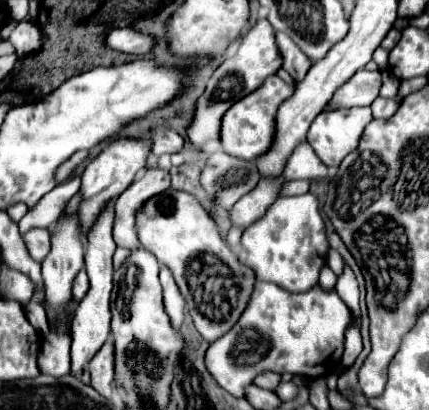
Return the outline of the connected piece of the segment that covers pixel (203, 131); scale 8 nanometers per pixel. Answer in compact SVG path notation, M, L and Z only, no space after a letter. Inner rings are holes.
M261 18L247 32L247 36L243 36L237 52L231 58L223 60L221 66L209 78L203 96L197 100L195 120L187 130L187 138L195 146L203 146L209 140L219 140L219 124L221 124L221 116L227 112L227 108L233 102L237 102L239 98L243 98L245 94L249 94L251 90L259 88L263 84L263 80L267 76L275 74L279 68L281 68L281 54L277 50L277 42L275 42L275 30L273 30L273 26L269 26L267 18Z

